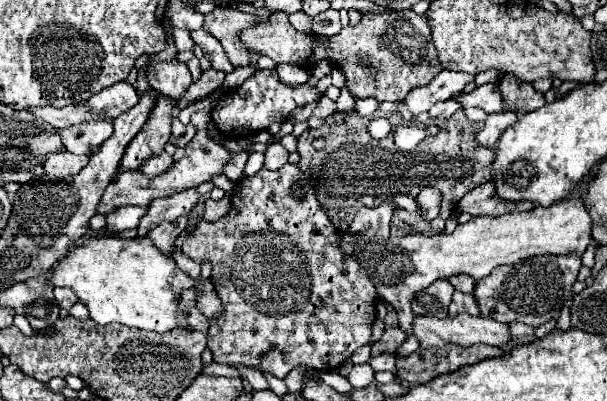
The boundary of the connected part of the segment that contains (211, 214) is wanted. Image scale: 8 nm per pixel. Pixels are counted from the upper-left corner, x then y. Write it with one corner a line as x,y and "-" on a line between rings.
207,199
204,204
205,210
202,218
209,221
215,221
222,218
231,209
230,199
221,199
220,205
217,201

